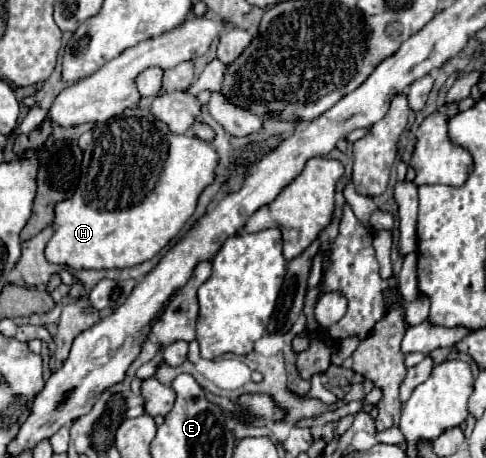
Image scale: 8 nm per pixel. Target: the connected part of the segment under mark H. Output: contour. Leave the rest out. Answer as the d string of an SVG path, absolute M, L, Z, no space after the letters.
M129 108L93 128L93 142L85 156L85 170L75 194L55 206L55 232L45 246L45 258L73 270L129 268L151 260L185 226L197 206L201 190L213 182L219 156L197 136L173 134L149 110Z

